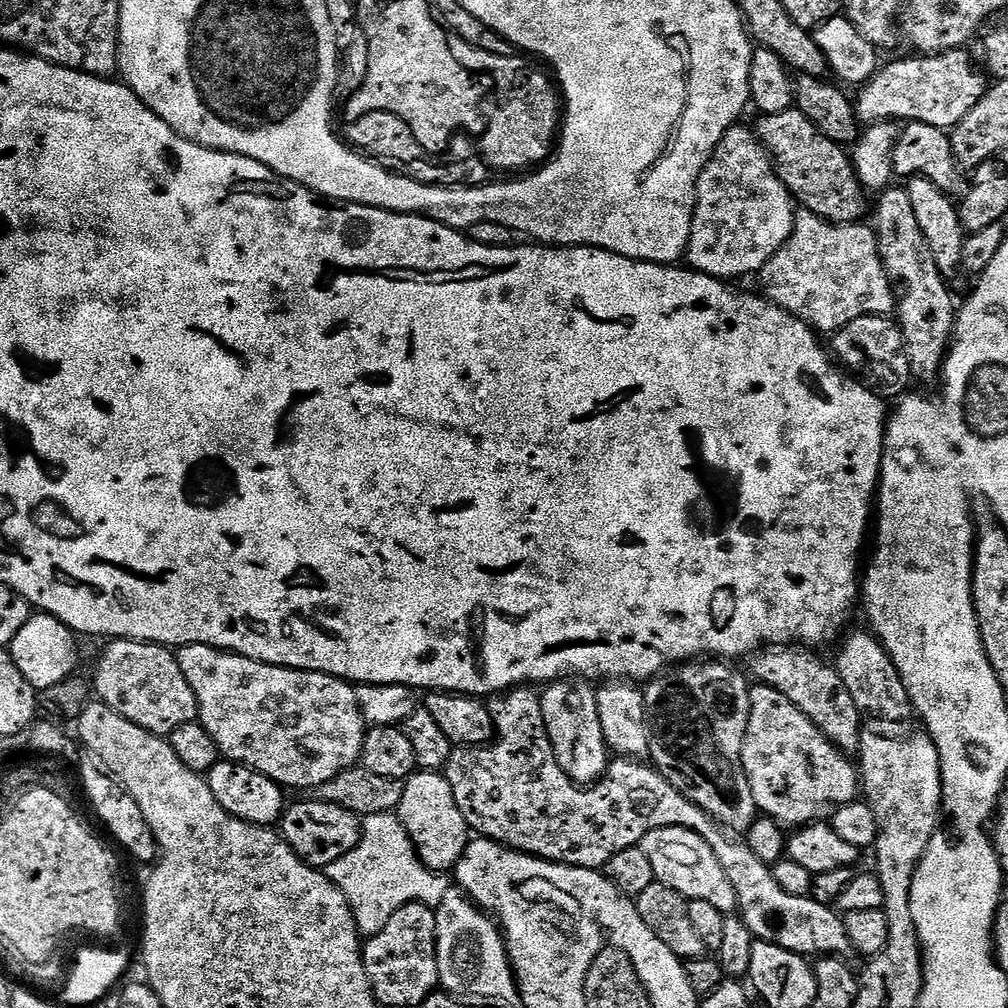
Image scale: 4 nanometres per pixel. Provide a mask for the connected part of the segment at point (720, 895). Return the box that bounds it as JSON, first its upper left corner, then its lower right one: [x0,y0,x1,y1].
[642,826,737,914]

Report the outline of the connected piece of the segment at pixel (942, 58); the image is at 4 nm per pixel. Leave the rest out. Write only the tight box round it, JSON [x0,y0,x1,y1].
[855,51,989,130]

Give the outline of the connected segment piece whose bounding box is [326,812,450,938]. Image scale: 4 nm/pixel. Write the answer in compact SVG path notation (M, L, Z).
M391 812L367 817L360 830L358 846L354 846L354 850L338 858L338 862L329 864L326 875L332 879L334 886L338 886L338 890L342 890L342 894L346 894L348 905L352 907L352 913L356 919L356 928L364 938L379 934L382 926L386 926L386 922L390 922L390 918L394 918L394 914L407 904L425 904L426 907L435 910L442 902L442 898L446 898L450 887L447 875L433 872L420 861L416 847L413 846L404 827L400 825L399 815Z

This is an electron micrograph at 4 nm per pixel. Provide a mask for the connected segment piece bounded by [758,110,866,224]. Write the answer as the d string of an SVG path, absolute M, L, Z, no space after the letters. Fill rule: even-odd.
M798 110L779 112L761 119L758 139L768 149L780 181L787 186L797 201L815 216L832 224L854 224L865 219L864 196L866 189L856 176L856 167L849 153L822 134Z

